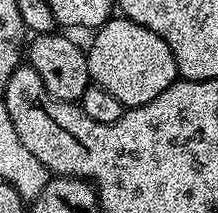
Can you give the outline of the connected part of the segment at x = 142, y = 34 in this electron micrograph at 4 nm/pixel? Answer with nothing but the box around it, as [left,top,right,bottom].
[86,18,179,108]

